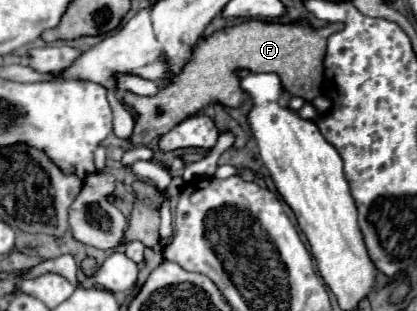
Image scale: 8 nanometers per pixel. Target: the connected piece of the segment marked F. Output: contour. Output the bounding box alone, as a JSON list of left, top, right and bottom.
[122,20,342,146]

